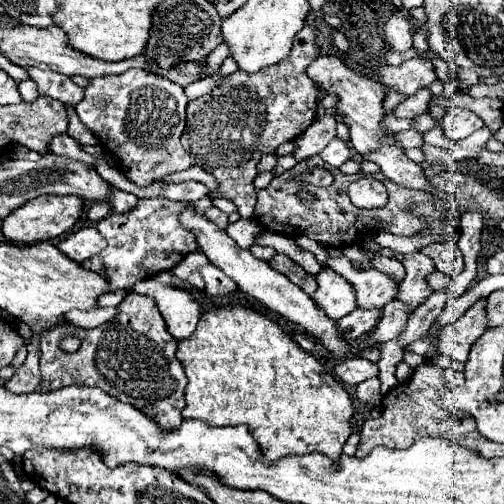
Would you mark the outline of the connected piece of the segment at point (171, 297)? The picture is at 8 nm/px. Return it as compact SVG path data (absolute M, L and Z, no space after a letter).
M154 279L136 283L132 291L140 293L140 295L148 295L156 301L156 305L166 321L168 333L176 341L188 339L194 333L194 329L200 321L200 307L188 291L182 291L182 289L176 289L170 285L162 285Z

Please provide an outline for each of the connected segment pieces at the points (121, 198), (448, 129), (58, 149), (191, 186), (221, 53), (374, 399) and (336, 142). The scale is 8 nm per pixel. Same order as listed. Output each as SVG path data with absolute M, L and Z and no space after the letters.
M112 187L112 197L108 197L108 201L112 203L112 209L114 209L116 213L124 213L124 211L128 213L130 209L136 207L138 197L132 195L132 193L126 193L126 191L120 191L120 189Z
M452 107L446 111L446 117L441 120L440 127L450 141L456 142L466 139L468 135L484 127L484 121L478 115L474 115L470 109Z
M58 133L58 137L52 137L52 141L48 143L48 151L54 153L54 155L68 157L68 159L72 159L72 161L80 161L82 165L88 165L88 167L92 167L92 169L98 167L96 157L94 157L94 155L88 155L86 151L82 151L80 145L78 145L72 137L68 137L68 135L64 135L64 133Z
M184 181L184 183L176 183L176 185L164 185L162 195L172 199L172 201L186 201L186 203L194 203L202 197L206 197L210 193L210 189L206 185L202 185L200 181Z
M218 45L204 61L204 77L210 77L210 75L216 75L224 63L224 59L228 57L228 47L226 45Z
M372 377L364 383L360 383L356 387L356 395L358 399L364 403L364 405L376 405L382 397L380 397L380 379L378 377Z
M334 137L330 141L330 145L320 153L320 157L324 159L324 163L328 163L332 167L340 167L342 163L346 163L350 159L350 149L342 139Z

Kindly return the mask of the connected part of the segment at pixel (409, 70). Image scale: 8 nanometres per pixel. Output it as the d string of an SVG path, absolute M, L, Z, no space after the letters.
M408 59L398 67L380 65L376 69L376 77L386 89L394 89L406 97L436 81L434 65L428 59Z

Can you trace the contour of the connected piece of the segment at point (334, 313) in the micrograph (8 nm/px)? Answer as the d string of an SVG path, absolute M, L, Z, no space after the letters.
M326 267L316 277L316 281L318 281L318 289L312 295L312 299L316 301L316 305L320 305L320 309L324 309L328 319L336 321L356 309L354 287L342 275Z

